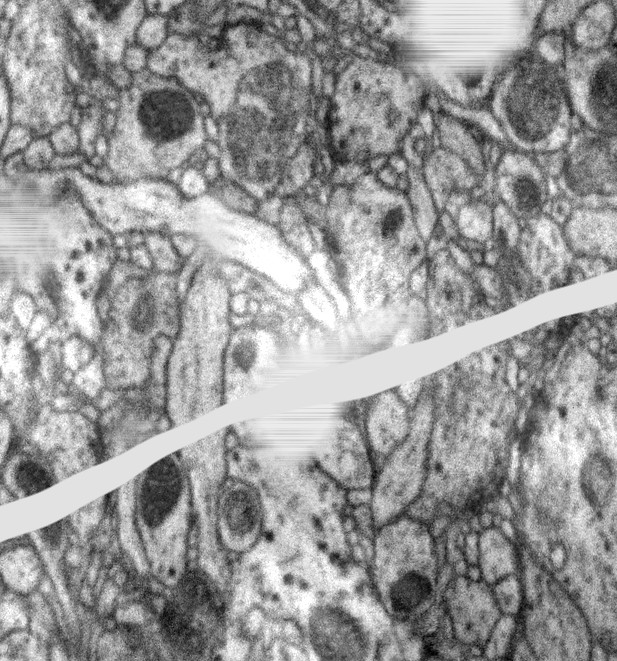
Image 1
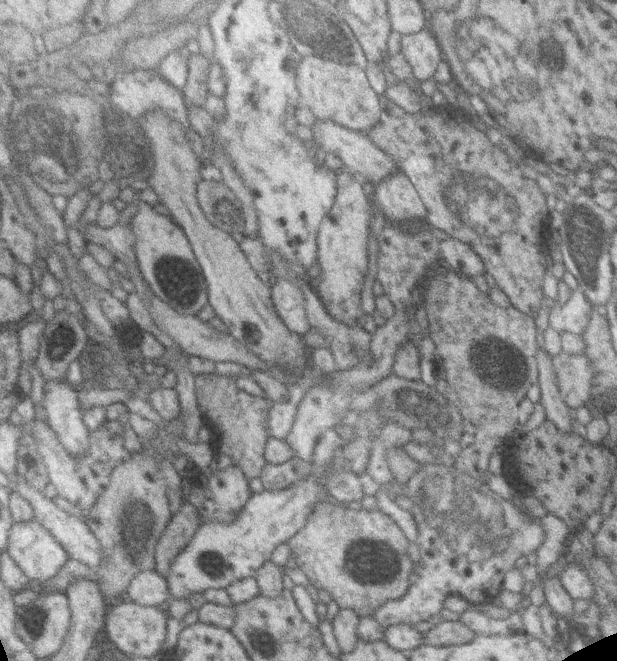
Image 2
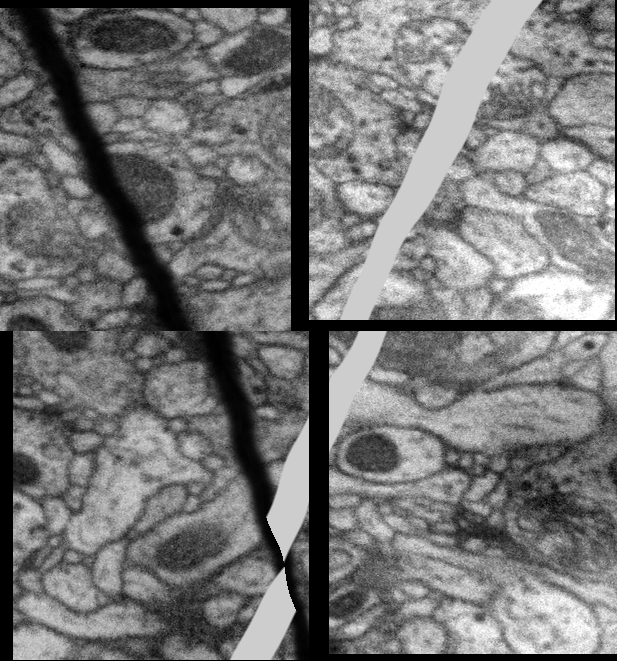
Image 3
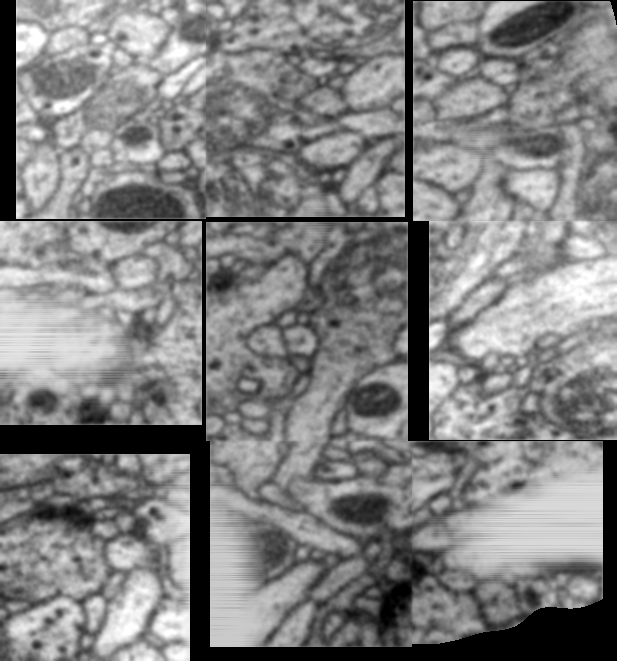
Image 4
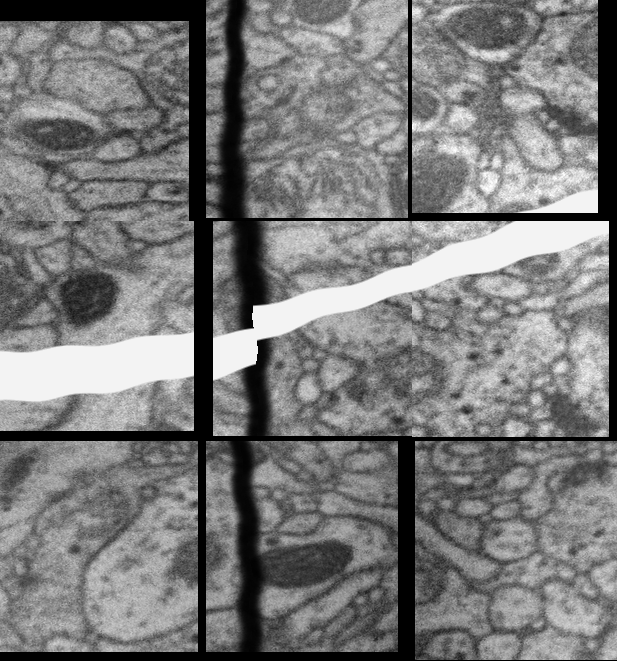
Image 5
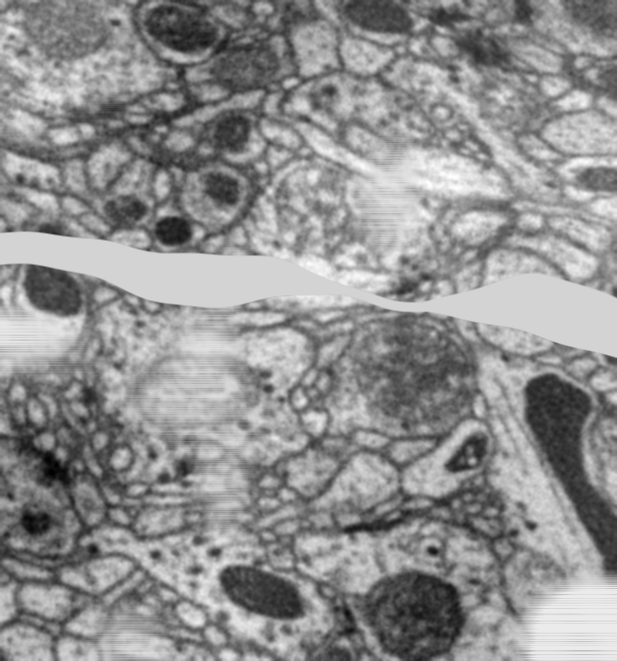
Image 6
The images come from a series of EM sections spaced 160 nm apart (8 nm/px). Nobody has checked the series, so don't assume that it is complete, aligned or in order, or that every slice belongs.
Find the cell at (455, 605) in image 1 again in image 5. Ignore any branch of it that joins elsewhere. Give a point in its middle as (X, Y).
(96, 194)

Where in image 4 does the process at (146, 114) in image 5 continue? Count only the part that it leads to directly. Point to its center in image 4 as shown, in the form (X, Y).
(459, 34)

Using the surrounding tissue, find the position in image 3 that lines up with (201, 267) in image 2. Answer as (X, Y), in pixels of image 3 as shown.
(383, 428)

